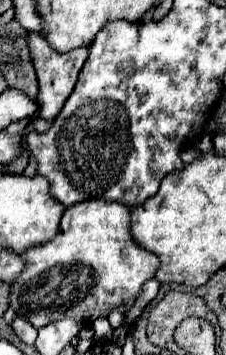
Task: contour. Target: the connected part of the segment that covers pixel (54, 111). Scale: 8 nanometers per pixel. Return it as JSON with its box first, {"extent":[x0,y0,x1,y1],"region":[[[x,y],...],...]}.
{"extent":[28,32,88,120],"region":[[[36,32],[30,34],[28,42],[30,42],[28,46],[30,46],[30,54],[34,58],[34,68],[36,68],[36,74],[38,74],[38,82],[40,82],[40,92],[38,92],[38,98],[36,98],[38,104],[40,104],[40,118],[54,120],[60,114],[66,98],[74,90],[74,84],[78,80],[78,72],[82,70],[82,64],[88,58],[88,48],[76,48],[68,54],[60,54],[48,44],[48,40],[42,34],[36,34]]]}

